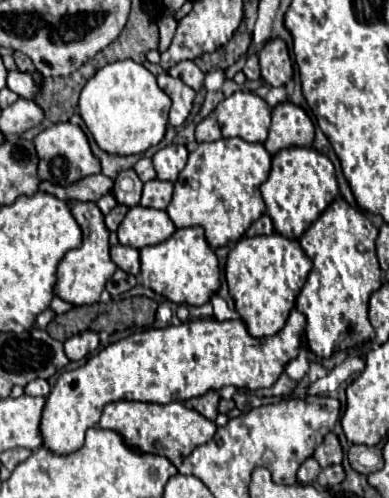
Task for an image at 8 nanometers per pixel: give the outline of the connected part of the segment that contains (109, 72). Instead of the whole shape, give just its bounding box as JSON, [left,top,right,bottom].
[79,60,171,154]

